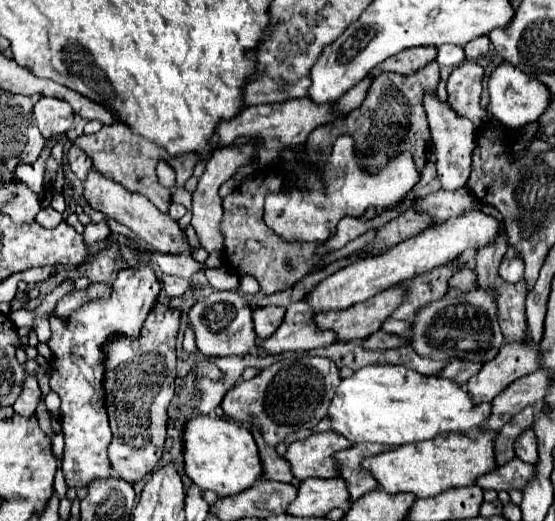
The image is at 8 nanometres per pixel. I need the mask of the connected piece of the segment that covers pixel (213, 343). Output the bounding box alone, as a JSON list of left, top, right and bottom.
[188,291,256,357]

